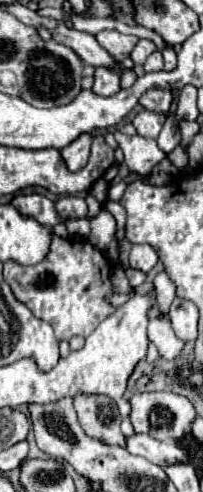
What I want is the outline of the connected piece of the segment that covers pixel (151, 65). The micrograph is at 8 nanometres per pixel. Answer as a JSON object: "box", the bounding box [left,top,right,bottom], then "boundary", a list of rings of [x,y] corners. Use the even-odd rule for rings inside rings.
{"box":[143,51,163,71],"boundary":[[[153,51],[147,57],[143,67],[145,67],[145,71],[161,71],[163,69],[163,55],[161,55],[161,51]]]}

